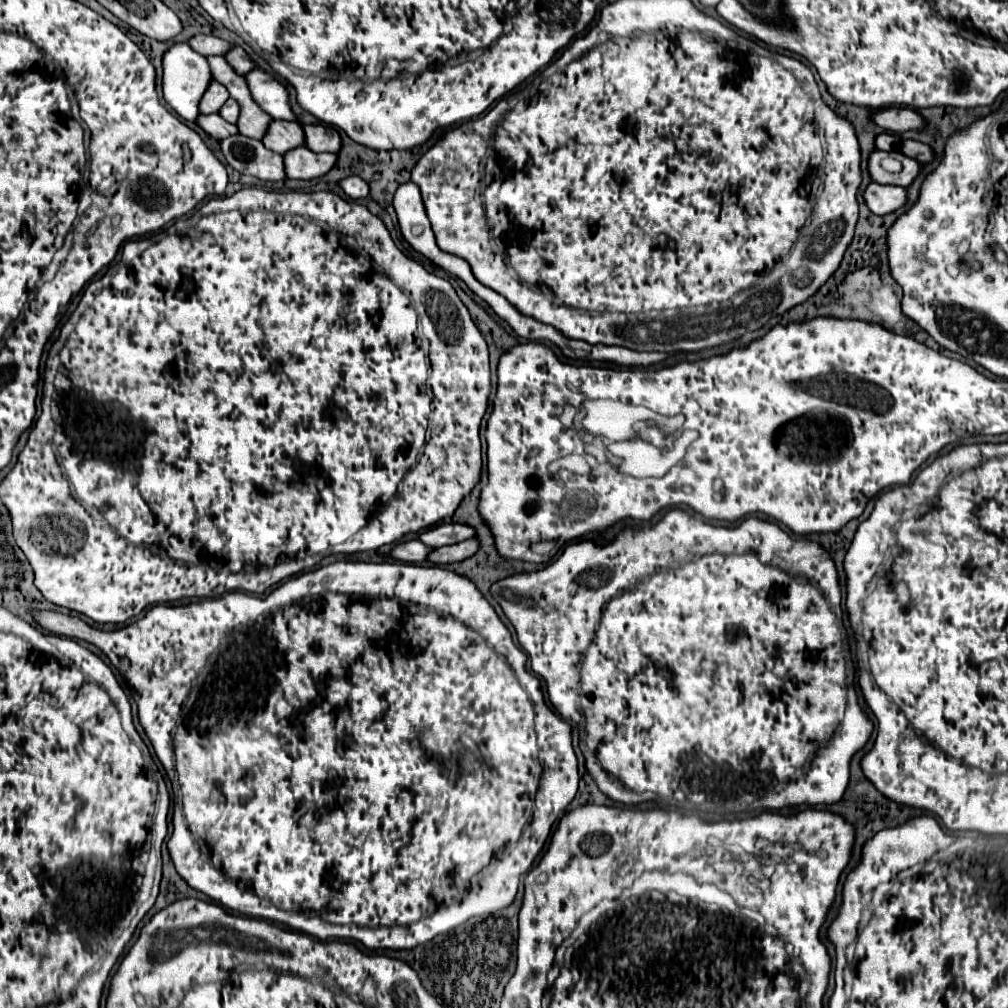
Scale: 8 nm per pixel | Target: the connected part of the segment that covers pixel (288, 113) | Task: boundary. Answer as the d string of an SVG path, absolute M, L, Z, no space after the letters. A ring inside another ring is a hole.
M253 69L249 71L249 75L245 75L247 79L247 87L253 95L253 101L265 111L269 113L273 119L293 119L295 115L289 107L289 95L287 89L273 79L269 73L261 71L261 69Z

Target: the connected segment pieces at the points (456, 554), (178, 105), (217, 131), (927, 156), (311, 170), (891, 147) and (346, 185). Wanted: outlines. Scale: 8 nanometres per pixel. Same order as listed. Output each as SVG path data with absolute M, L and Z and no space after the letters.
M467 539L467 541L461 541L461 543L457 543L457 545L439 547L439 549L435 549L435 551L429 551L427 563L431 563L431 565L455 563L455 561L463 561L463 559L471 557L475 551L477 551L477 541L475 541L475 539Z
M175 43L165 55L163 55L163 97L167 105L185 121L195 121L199 115L199 99L205 93L207 85L211 81L211 71L207 65L207 59L199 53L195 53L187 43Z
M213 113L213 115L199 115L197 117L197 125L207 133L211 135L213 139L225 139L229 135L235 135L239 133L235 125L227 123L219 113Z
M903 141L901 143L901 153L919 161L919 163L927 163L933 159L933 151L929 145L919 143L919 141Z
M305 145L283 155L285 173L289 179L315 179L325 175L337 161L333 153L313 153Z
M881 133L877 137L877 141L875 141L875 149L879 149L879 151L895 151L899 147L899 143L901 143L901 139L897 135Z
M345 177L339 181L339 187L345 191L347 197L351 199L365 199L369 195L369 187L361 177Z

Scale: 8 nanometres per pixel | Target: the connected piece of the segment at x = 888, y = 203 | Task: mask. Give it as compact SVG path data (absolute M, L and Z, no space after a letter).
M869 183L863 193L863 199L875 215L885 215L885 213L899 209L905 203L907 191L905 187L897 187L897 185Z

